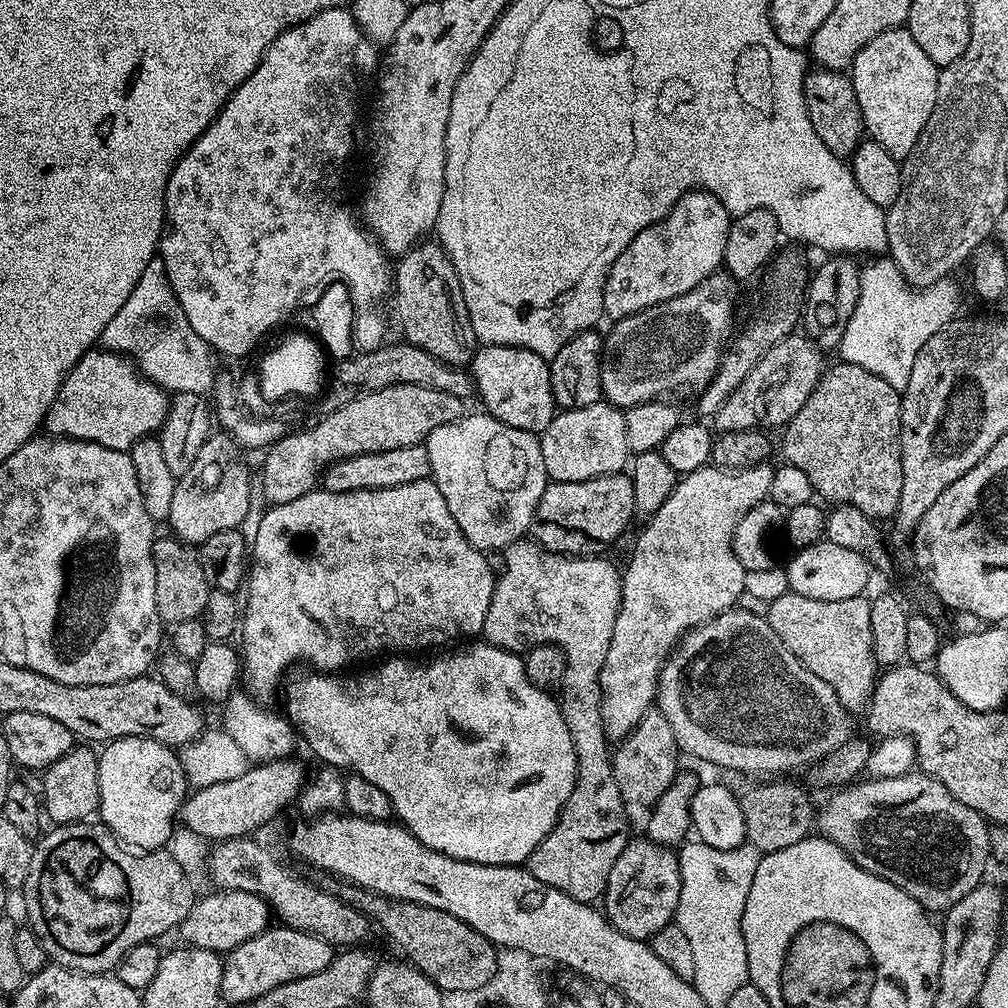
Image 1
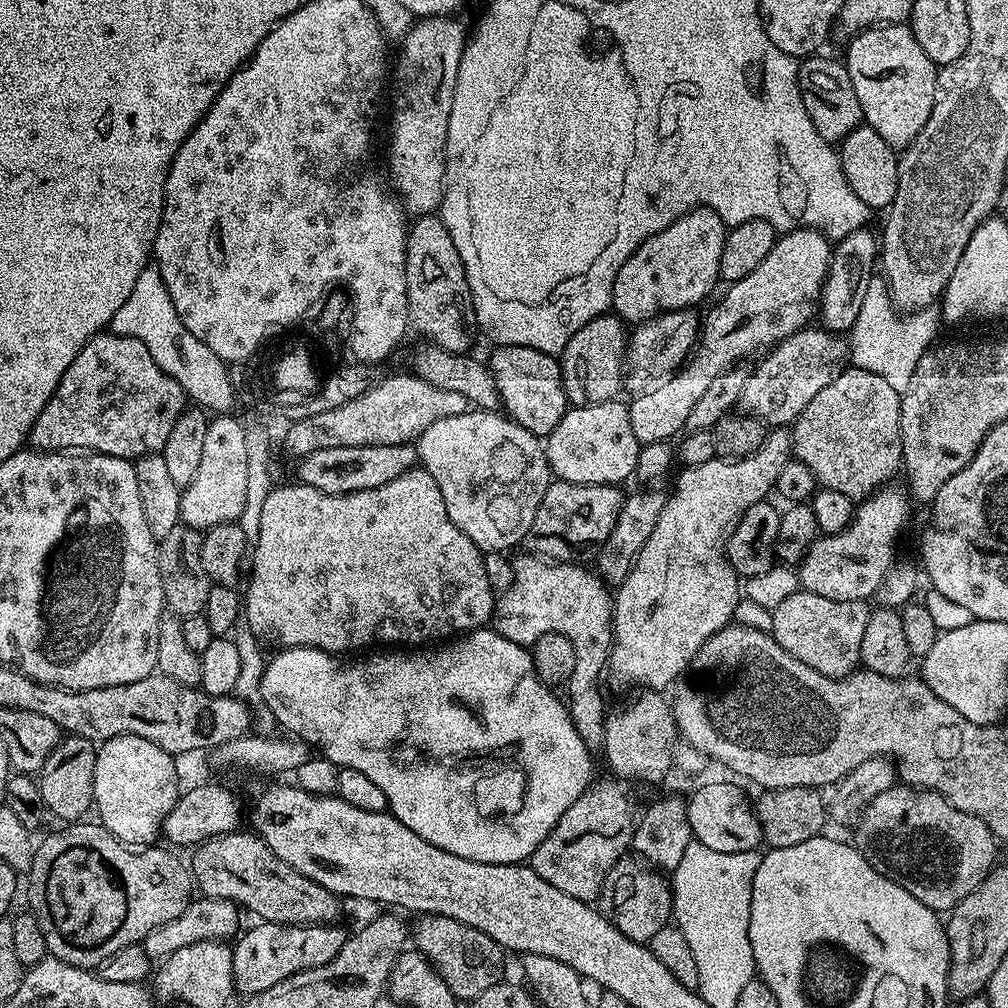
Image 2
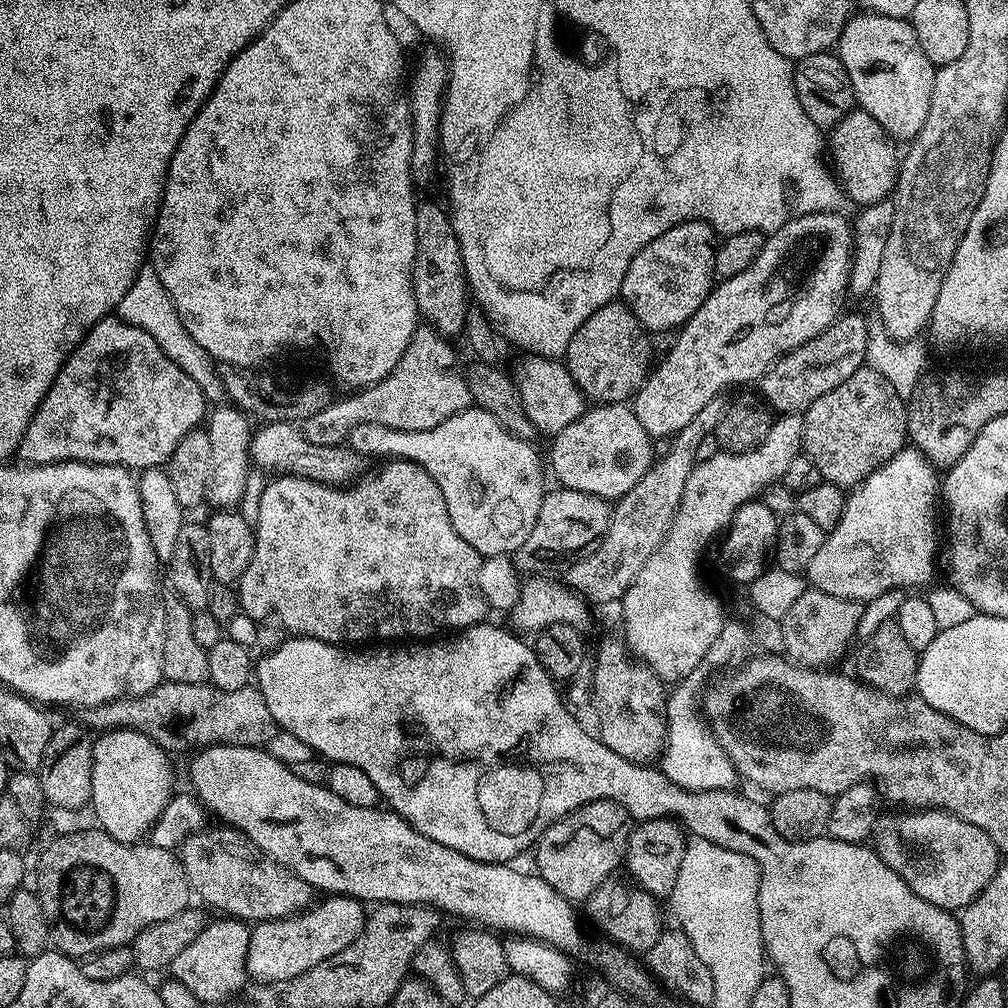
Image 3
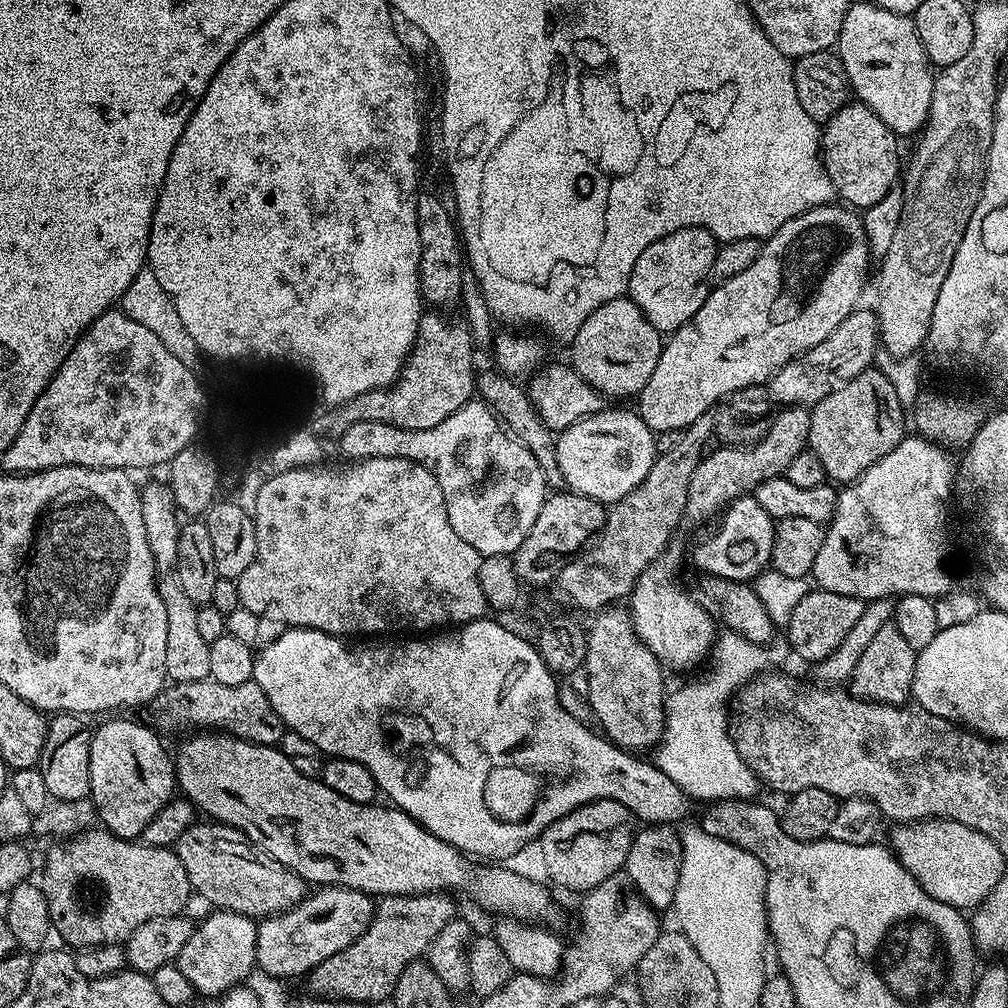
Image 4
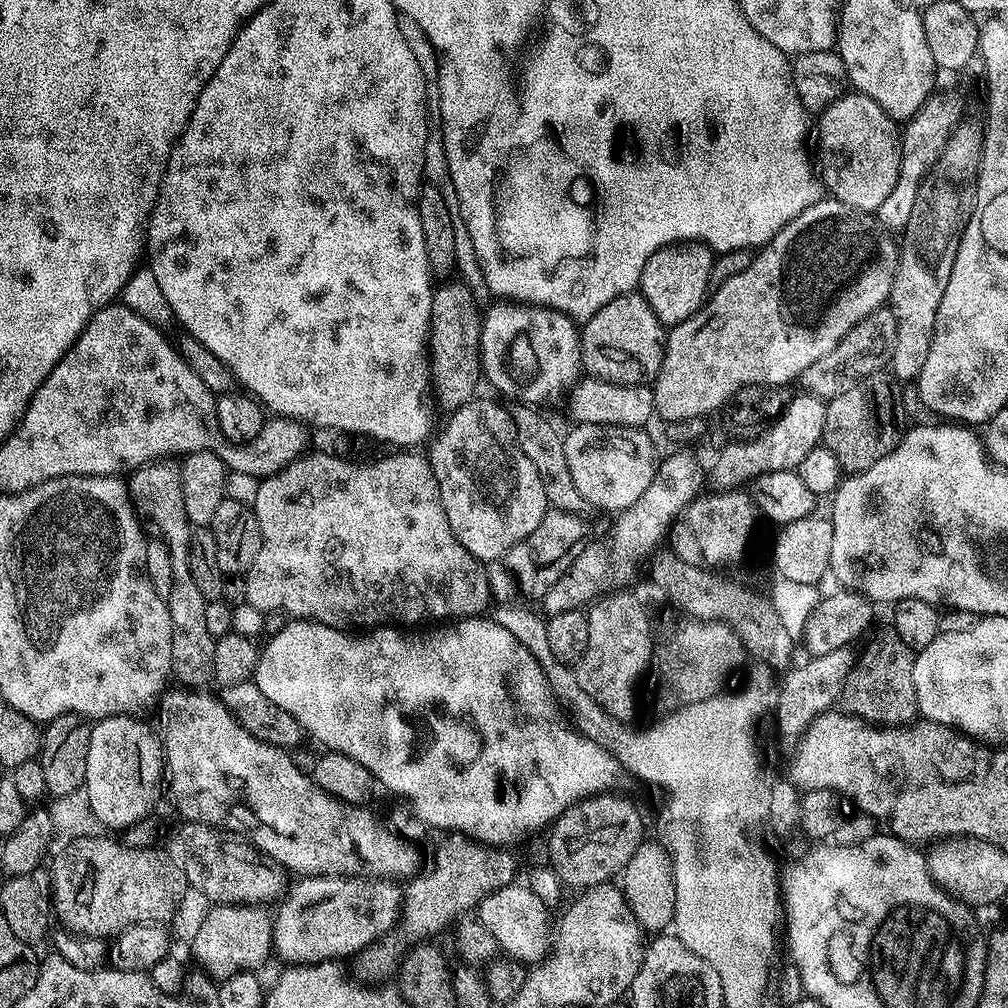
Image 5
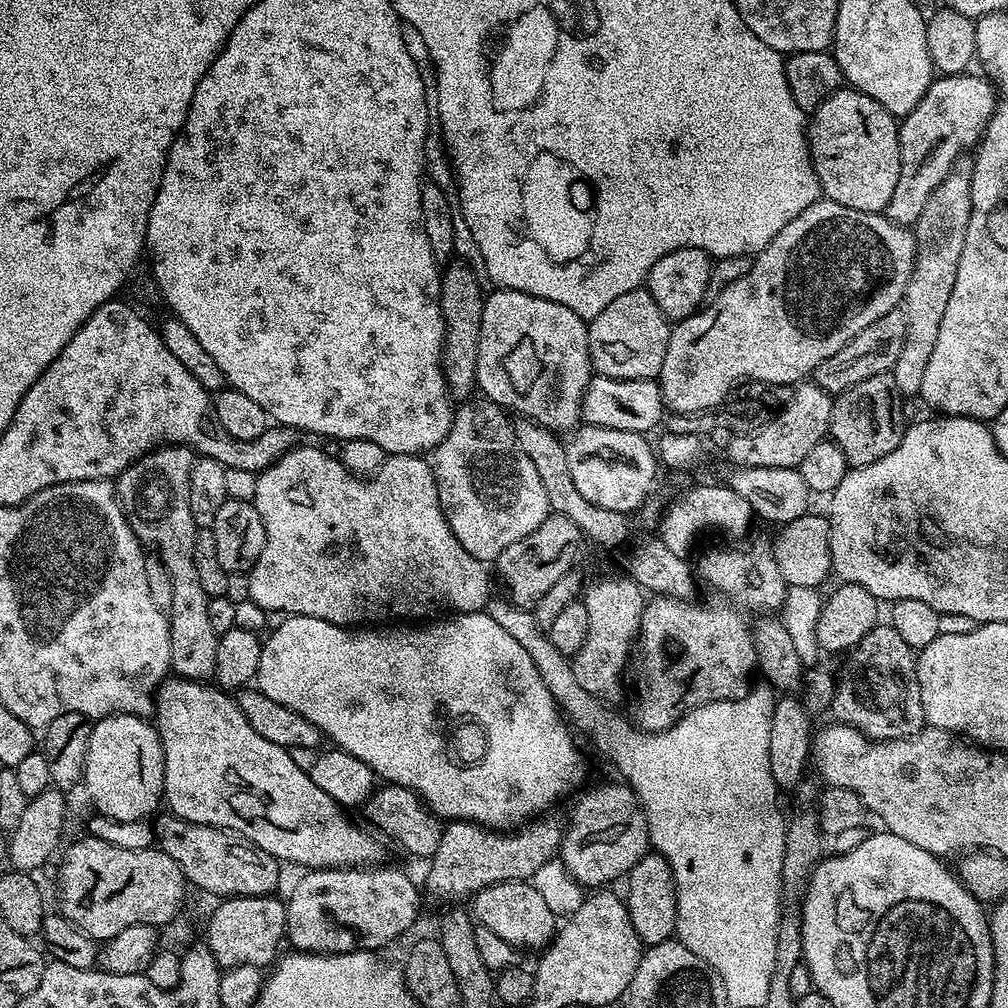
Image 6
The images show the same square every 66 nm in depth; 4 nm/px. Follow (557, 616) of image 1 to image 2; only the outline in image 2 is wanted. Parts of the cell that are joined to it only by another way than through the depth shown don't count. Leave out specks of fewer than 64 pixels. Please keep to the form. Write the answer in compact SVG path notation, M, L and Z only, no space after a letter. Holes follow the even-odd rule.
M523 554L512 564L512 585L505 590L504 593L499 593L494 609L494 627L498 634L502 634L502 638L510 638L510 642L515 644L523 644L531 646L538 638L542 638L542 634L566 634L566 638L570 638L570 642L574 642L574 674L568 679L566 685L566 703L568 705L568 713L572 716L574 726L578 730L578 734L582 738L582 742L586 742L589 748L596 750L604 743L604 723L606 717L606 707L604 708L604 696L600 693L600 675L605 675L608 666L608 656L612 652L612 610L614 607L614 596L610 591L609 585L605 584L600 579L595 571L587 572L584 568L579 568L581 565L576 562L549 562L547 559L531 554ZM593 779L591 786L584 791L562 814L560 821L552 827L550 834L532 851L530 866L538 878L546 878L550 886L578 898L592 902L599 897L610 870L619 860L624 859L632 847L634 812L624 797L625 785L617 779Z

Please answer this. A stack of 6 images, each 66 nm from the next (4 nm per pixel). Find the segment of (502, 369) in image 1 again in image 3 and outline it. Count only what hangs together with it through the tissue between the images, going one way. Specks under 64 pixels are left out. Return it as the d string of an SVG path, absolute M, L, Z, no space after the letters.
M531 354L525 355L523 359L514 371L514 381L525 417L537 433L545 432L548 438L554 438L586 411L586 397L575 384L563 359Z

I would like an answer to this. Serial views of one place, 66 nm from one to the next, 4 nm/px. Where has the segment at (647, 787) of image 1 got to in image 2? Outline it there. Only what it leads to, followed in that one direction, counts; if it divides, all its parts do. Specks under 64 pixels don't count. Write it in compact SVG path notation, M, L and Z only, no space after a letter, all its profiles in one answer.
M640 690L629 704L607 713L604 723L604 752L615 777L641 780L644 784L656 784L671 768L678 751L676 719L669 697L660 690Z

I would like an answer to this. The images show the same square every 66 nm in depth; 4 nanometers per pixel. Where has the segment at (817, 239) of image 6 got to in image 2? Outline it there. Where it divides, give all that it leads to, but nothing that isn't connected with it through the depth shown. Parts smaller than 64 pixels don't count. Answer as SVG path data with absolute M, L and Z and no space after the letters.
M793 228L777 239L770 254L766 254L762 266L758 266L754 274L746 274L746 278L731 281L725 287L728 289L725 290L724 297L709 310L708 317L706 315L703 317L694 355L687 361L686 366L659 381L655 386L649 387L652 388L649 392L642 393L636 401L628 404L630 427L634 430L634 438L638 438L641 445L663 440L671 441L675 432L685 431L684 423L686 418L690 418L690 410L694 410L698 398L706 394L706 390L713 384L714 378L718 378L718 374L747 361L749 359L747 356L752 356L755 352L767 353L781 340L790 338L795 332L801 332L803 328L809 327L818 312L820 291L828 273L832 249L833 245L829 237L819 232L817 228Z

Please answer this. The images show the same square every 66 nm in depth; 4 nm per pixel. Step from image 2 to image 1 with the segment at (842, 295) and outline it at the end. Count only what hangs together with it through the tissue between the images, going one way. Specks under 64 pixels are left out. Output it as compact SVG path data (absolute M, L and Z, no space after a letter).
M832 254L820 269L811 273L806 295L802 301L802 332L822 350L839 349L842 334L846 334L846 322L850 322L850 314L854 314L854 306L858 306L860 293L859 263L855 264L848 254Z

